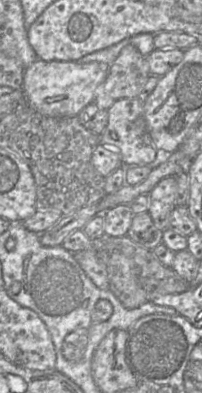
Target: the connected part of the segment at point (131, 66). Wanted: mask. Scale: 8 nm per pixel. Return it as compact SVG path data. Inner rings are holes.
M131 45L124 47L109 66L108 76L96 90L93 101L104 110L118 100L138 98L152 76L147 56Z

